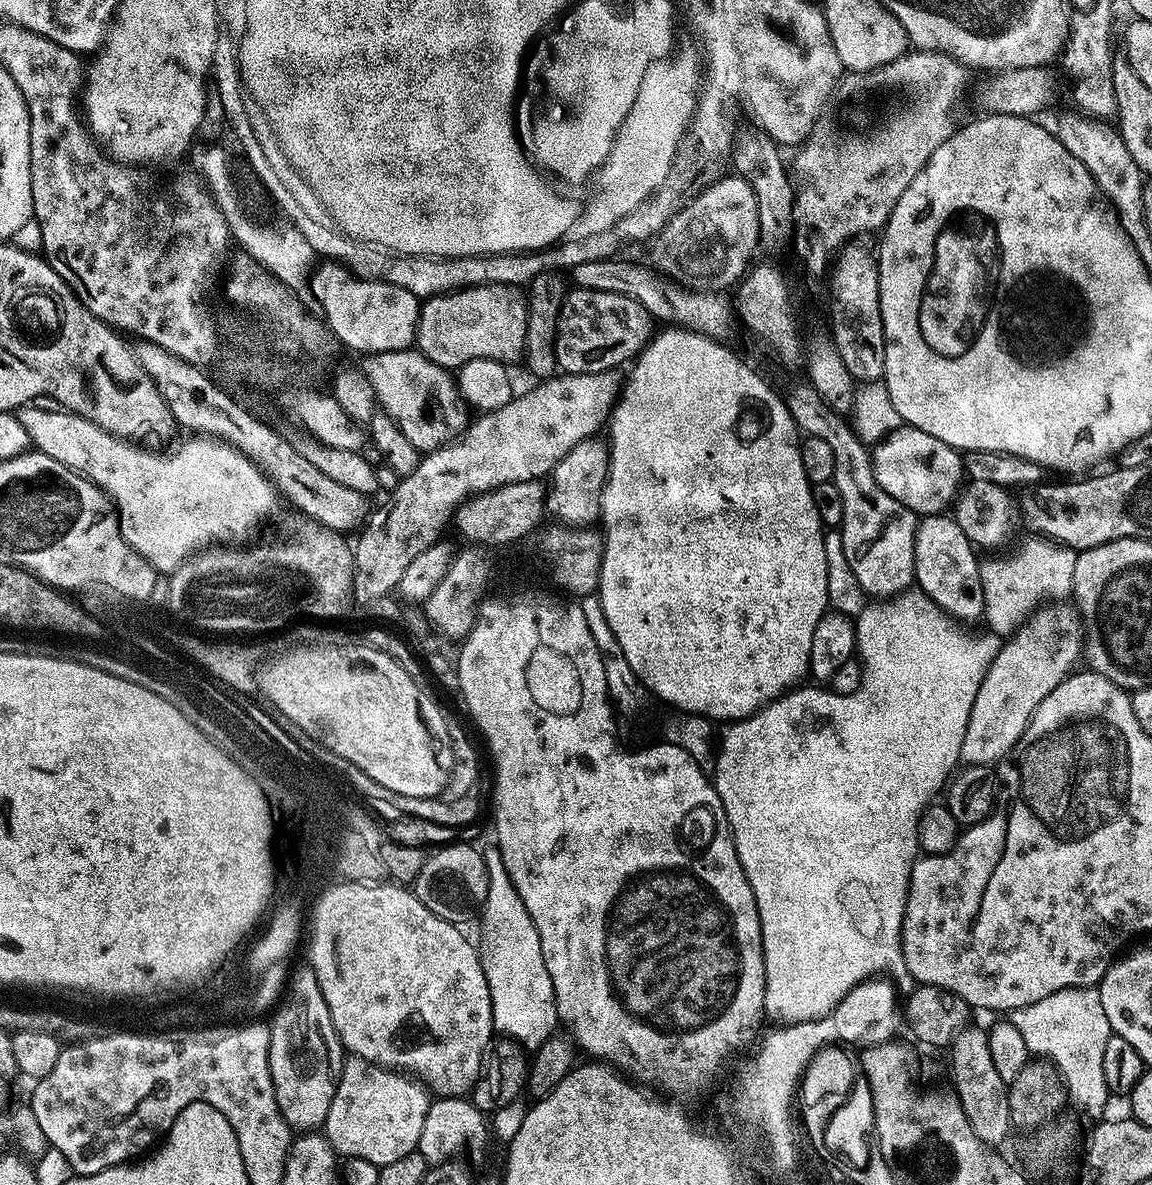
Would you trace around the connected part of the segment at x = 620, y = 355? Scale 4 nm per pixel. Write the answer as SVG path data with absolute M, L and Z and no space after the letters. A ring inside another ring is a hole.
M573 287L562 302L556 327L556 366L561 373L598 374L635 361L654 335L654 317L634 298L606 290Z

